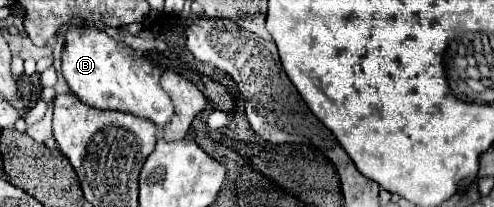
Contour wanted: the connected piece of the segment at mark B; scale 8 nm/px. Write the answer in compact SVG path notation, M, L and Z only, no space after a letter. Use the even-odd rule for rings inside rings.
M96 27L68 29L66 47L62 53L62 75L72 93L90 107L130 113L152 121L158 129L162 129L174 113L170 97L160 87L162 71L144 57L138 57L128 45Z

